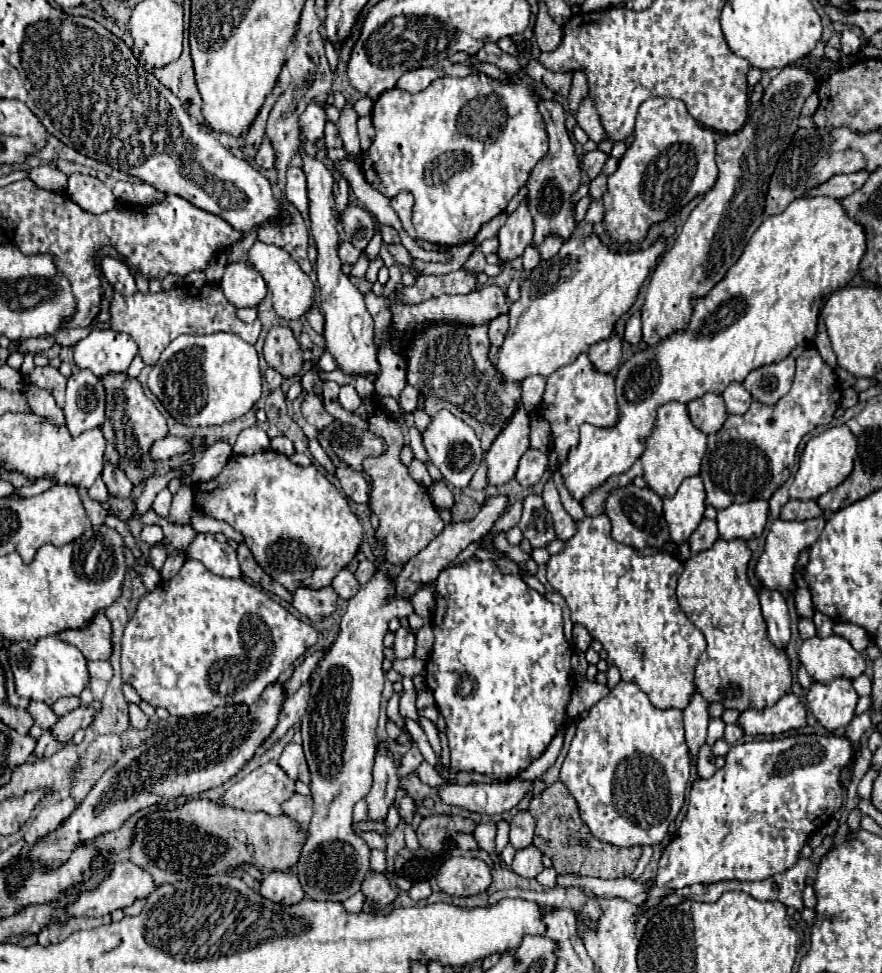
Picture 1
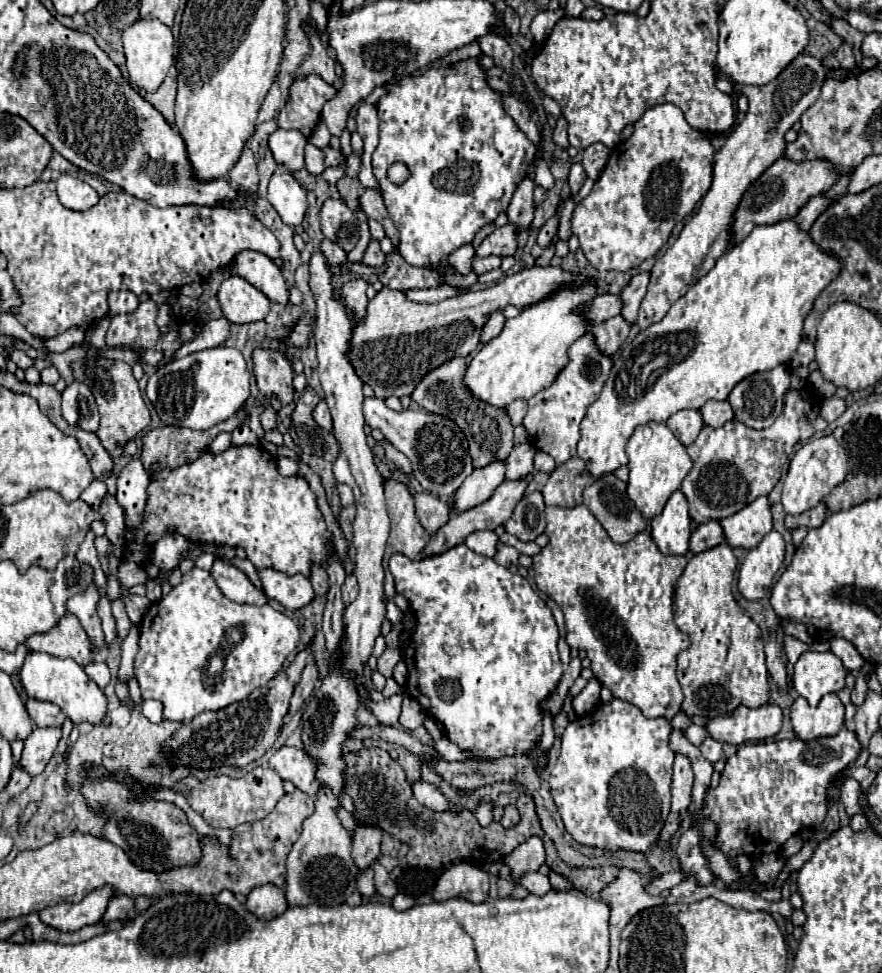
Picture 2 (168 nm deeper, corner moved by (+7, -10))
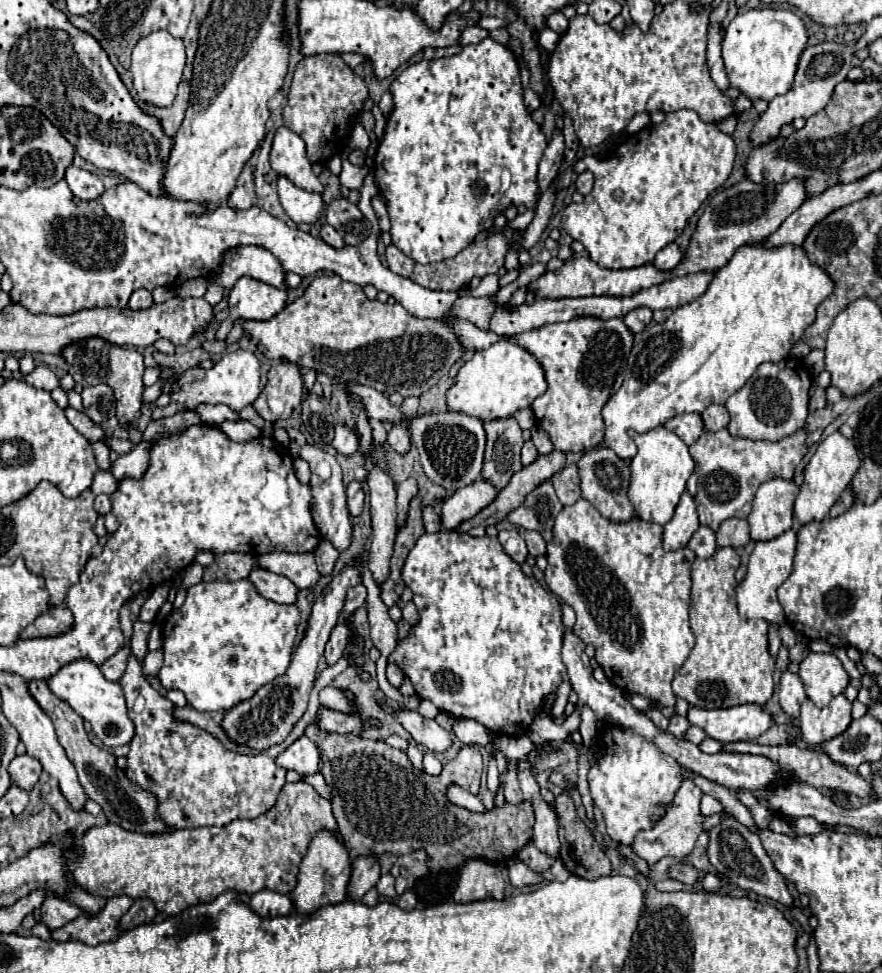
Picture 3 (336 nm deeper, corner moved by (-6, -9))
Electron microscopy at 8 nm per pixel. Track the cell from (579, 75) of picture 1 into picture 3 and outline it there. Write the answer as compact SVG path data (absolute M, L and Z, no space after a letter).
M494 234L490 238L476 240L474 244L470 244L468 248L458 253L456 258L448 258L448 260L442 260L442 262L436 262L436 264L418 264L412 258L408 258L402 250L398 250L396 246L386 248L386 260L388 260L388 268L394 274L410 278L412 282L416 282L416 284L420 284L428 290L448 292L448 290L460 290L460 288L468 286L474 276L482 278L486 274L496 274L498 268L504 266L504 258L506 258L510 246L512 246L512 242L506 234Z

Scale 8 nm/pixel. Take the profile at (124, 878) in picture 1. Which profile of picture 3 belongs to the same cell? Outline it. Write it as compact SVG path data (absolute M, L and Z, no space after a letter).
M48 896L42 904L42 922L50 928L50 930L56 930L56 928L62 928L64 924L76 920L78 916L92 916L88 914L86 910L78 908L76 904L68 902L68 900L62 900L58 896Z

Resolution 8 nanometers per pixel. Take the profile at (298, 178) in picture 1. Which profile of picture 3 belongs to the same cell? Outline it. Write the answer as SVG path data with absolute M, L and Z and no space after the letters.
M286 176L278 178L278 196L280 196L282 208L296 224L316 222L324 208L322 196L318 192L302 190L302 188L294 186Z

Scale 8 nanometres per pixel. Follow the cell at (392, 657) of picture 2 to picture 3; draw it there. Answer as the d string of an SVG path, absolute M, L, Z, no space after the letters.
M388 662L388 668L386 668L386 676L388 676L388 682L390 682L394 688L398 688L398 686L402 684L404 672L402 672L402 668L400 668L398 664L394 664L394 662Z

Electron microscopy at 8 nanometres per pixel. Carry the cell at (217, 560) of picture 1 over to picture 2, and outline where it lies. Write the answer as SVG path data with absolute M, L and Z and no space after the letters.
M217 559L213 563L211 575L217 581L219 589L223 591L223 595L229 597L231 601L249 603L249 605L265 605L269 601L267 595L263 593L263 589L253 585L251 579L243 571L239 571L237 567L233 567L221 559Z

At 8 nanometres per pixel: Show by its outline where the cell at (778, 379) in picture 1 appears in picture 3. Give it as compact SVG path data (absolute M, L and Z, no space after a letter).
M784 358L778 364L762 364L756 374L744 384L744 388L730 396L726 402L726 408L730 412L730 434L738 434L742 438L778 440L802 428L808 416L810 384L812 378L808 368L796 358Z

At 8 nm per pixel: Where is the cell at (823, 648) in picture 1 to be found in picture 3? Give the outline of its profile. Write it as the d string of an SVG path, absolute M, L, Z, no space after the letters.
M810 652L802 662L798 676L804 682L808 698L818 706L824 708L830 700L842 694L850 682L848 672L844 670L842 662L832 654L818 654Z

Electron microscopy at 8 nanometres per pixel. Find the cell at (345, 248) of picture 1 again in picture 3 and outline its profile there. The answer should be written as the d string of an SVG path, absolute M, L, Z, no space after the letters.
M324 224L322 226L322 230L320 230L320 236L322 236L322 240L326 242L326 244L330 244L332 248L336 248L336 250L342 250L346 244L344 244L344 240L342 240L342 236L330 226L330 224Z

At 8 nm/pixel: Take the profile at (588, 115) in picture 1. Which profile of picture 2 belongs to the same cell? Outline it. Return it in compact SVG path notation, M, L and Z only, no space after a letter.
M589 145L583 151L583 161L581 161L587 177L597 181L605 163L607 163L607 159L609 159L609 149L605 145Z

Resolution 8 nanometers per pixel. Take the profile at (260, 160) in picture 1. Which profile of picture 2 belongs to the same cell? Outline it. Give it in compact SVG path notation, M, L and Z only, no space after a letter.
M243 149L237 165L229 171L229 183L233 183L233 187L237 187L239 193L255 193L257 191L257 183L259 183L259 177L257 177L257 165L255 165L255 159L253 159L253 153L251 149Z

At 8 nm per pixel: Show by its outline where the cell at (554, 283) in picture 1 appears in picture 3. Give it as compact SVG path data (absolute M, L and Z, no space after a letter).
M502 338L486 350L478 350L470 362L458 372L458 382L448 390L446 400L450 410L470 414L478 420L510 418L516 410L528 408L538 396L548 390L544 368L524 346Z

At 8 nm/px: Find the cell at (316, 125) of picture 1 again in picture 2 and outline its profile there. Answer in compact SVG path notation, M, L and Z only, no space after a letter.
M277 129L269 135L269 149L275 161L287 167L291 173L301 171L305 167L305 161L303 161L305 145L307 145L307 139L303 137L301 131Z

